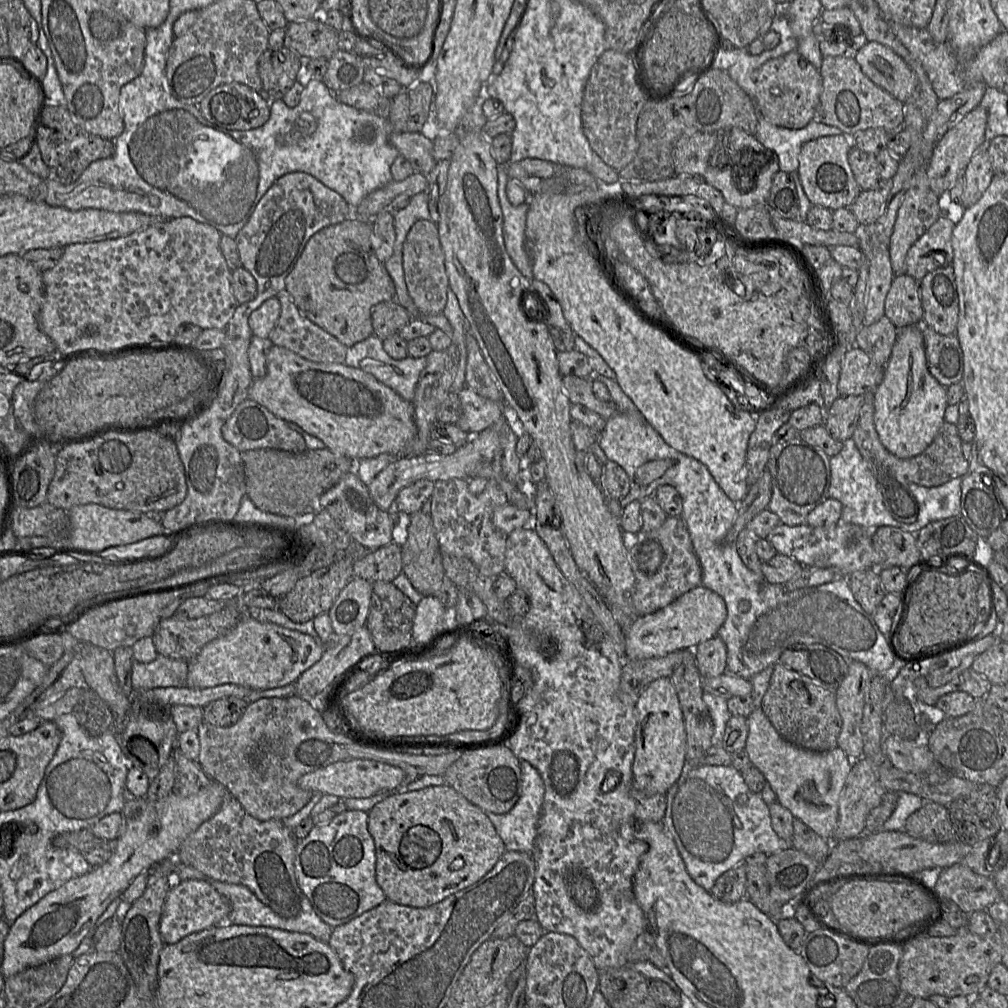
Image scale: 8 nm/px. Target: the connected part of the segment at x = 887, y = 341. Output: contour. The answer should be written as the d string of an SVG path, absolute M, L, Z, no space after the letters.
M884 315L877 322L862 326L856 335L855 344L878 365L885 365L891 355L897 333L898 328Z

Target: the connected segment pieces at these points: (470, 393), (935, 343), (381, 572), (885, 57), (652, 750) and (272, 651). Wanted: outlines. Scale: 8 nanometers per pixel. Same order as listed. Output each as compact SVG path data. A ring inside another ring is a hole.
M468 387L461 389L456 397L461 408L456 426L469 434L478 434L504 417L507 405L503 401L483 398Z
M923 324L921 330L930 373L944 387L962 381L964 359L957 335L943 335Z
M396 542L369 551L353 563L353 576L369 582L392 582L402 572L401 547Z
M867 42L857 50L854 60L869 80L900 102L907 102L914 93L917 84L914 73L890 48Z
M670 677L651 682L636 702L633 787L646 795L666 794L686 769L687 736L683 713Z
M242 615L240 622L226 634L207 643L188 663L186 686L190 688L236 684L253 690L282 687L295 682L300 675L317 663L324 652L324 644L311 636L270 622L261 622L254 616Z

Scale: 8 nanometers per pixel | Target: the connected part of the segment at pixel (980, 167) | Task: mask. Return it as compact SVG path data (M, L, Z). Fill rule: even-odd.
M984 141L975 151L965 169L965 184L961 196L962 205L965 209L979 201L993 179L994 172L988 146L989 142Z

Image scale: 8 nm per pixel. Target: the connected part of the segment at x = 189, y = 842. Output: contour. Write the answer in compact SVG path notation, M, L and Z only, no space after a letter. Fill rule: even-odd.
M228 791L219 810L182 842L177 852L177 861L178 864L192 867L211 879L246 886L277 915L292 918L302 907L311 905L295 876L294 859L297 842L293 830L286 827L281 819L260 821L252 817Z

